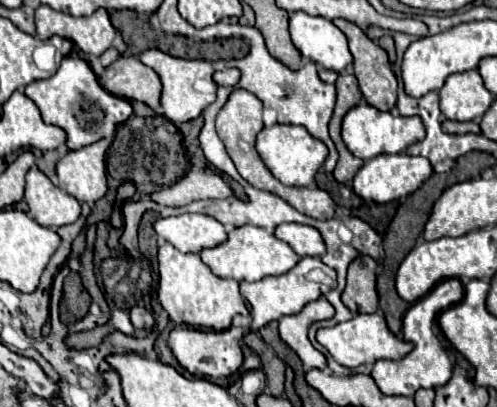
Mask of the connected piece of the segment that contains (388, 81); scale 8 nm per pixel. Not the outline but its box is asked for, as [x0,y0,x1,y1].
[333,18,397,110]

